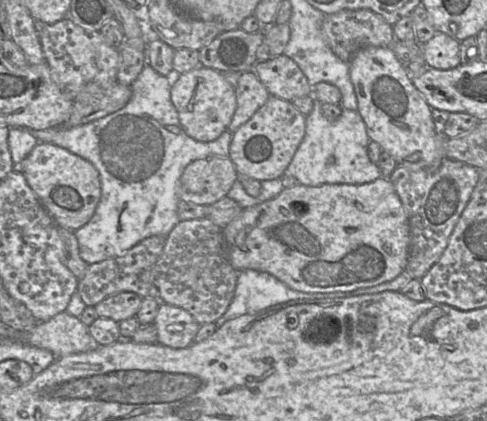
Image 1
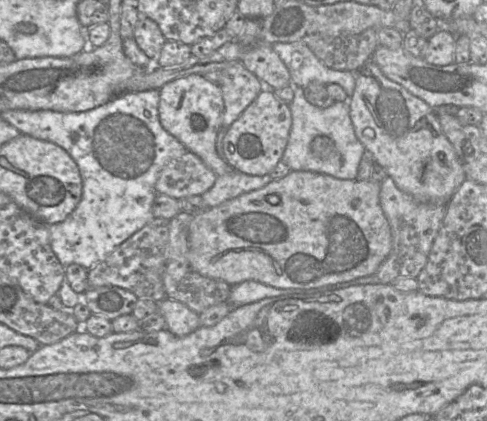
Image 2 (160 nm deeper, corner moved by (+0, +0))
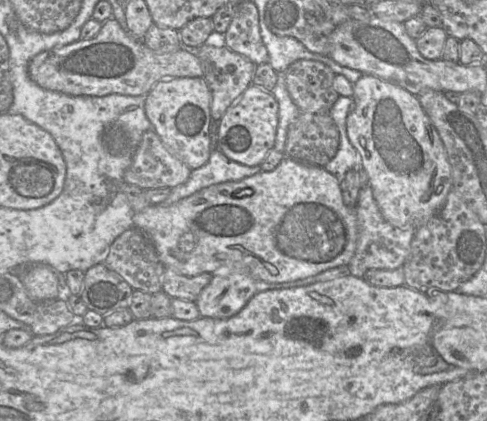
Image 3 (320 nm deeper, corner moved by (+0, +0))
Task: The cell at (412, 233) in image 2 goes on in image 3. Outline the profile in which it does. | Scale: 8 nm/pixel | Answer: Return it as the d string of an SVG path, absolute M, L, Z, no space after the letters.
M370 186L360 189L356 204L357 246L355 253L346 265L351 275L363 278L369 269L393 270L403 267L410 253L410 246L416 228L401 229L391 225L382 216Z

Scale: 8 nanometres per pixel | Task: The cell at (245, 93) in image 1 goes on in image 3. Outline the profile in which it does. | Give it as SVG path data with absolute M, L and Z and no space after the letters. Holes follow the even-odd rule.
M204 43L198 47L189 47L192 53L199 58L204 69L203 78L206 80L211 91L211 116L220 121L227 109L235 100L250 86L255 73L256 64L246 57L229 49L227 46L214 46ZM232 65L233 72L228 72L227 67Z

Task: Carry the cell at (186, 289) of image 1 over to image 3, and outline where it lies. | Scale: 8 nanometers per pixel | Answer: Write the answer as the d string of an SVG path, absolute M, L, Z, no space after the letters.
M166 268L163 274L162 290L171 298L196 301L212 277L213 274L206 272L196 276L185 276L172 268Z

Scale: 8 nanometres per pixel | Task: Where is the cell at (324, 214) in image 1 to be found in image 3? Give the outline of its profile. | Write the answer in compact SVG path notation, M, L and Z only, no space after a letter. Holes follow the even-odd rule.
M285 157L272 171L214 184L170 205L151 204L134 213L133 224L149 237L165 267L182 275L237 271L257 281L296 281L348 265L355 253L358 237L356 208L344 203L340 181L324 167ZM265 262L276 267L278 273L270 273Z

